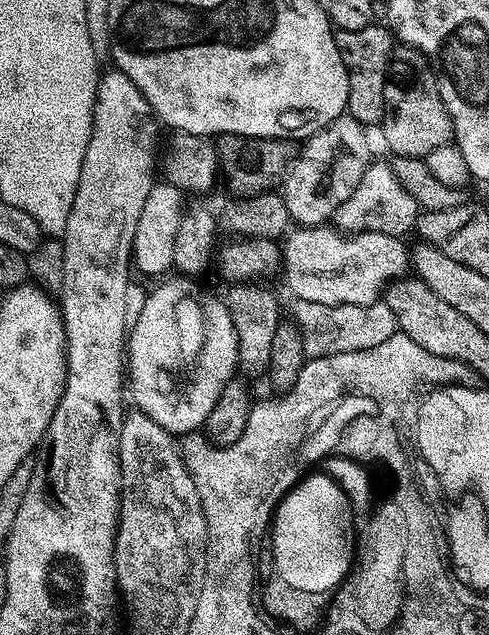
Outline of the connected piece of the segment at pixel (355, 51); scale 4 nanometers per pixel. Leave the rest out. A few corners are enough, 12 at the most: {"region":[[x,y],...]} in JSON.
{"region":[[333,31],[347,68],[347,113],[366,128],[385,117],[392,33]]}

